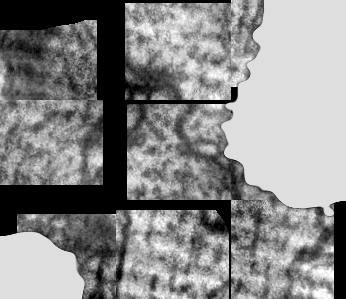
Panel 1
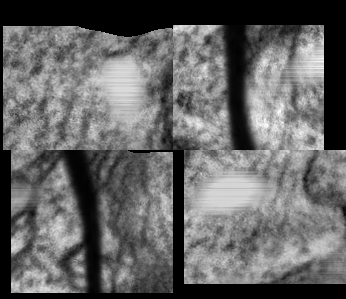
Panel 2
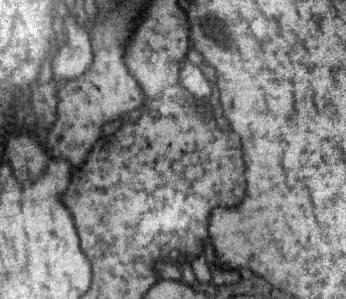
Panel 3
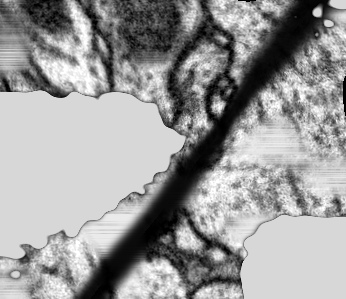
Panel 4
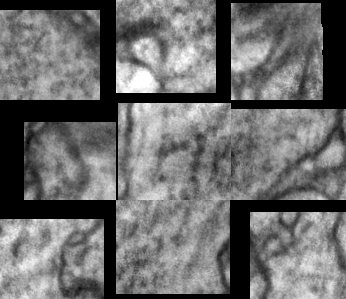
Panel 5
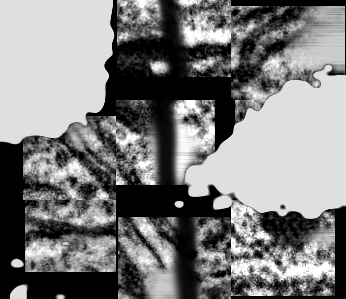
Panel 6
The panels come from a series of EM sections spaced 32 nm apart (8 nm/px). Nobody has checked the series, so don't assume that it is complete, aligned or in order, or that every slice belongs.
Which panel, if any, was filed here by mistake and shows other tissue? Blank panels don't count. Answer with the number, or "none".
6

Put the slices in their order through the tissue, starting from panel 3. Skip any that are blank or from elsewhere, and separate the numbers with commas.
3, 2, 1, 5, 4

